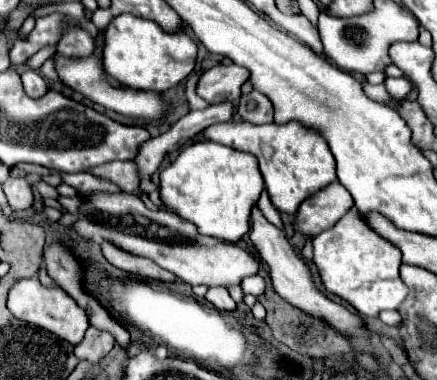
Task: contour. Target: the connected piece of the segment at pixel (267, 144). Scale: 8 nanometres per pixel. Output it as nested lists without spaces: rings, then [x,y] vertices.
[[[231,119],[227,123],[217,123],[203,129],[201,135],[207,141],[229,145],[235,149],[249,149],[259,159],[259,169],[265,179],[265,189],[271,197],[271,203],[281,213],[295,215],[299,205],[307,197],[311,197],[325,185],[337,181],[335,159],[331,157],[331,151],[325,139],[295,121],[285,125],[277,125],[277,123],[253,125],[249,121]]]

